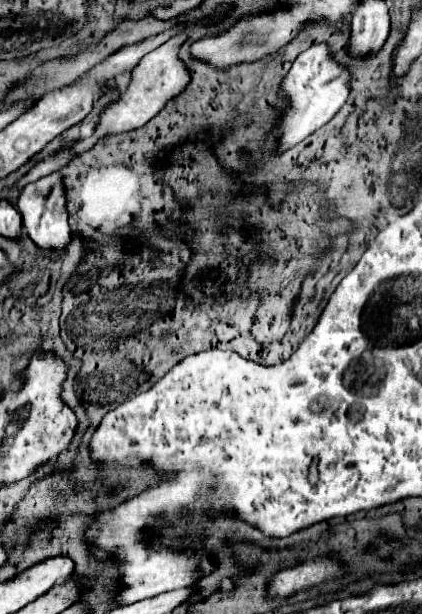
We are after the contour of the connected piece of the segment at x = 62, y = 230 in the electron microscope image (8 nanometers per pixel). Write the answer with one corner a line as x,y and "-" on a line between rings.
52,172
40,180
36,180
34,184
26,184
20,192
18,198
18,210
22,214
22,222
24,228
28,232
28,236
36,242
36,246
44,248
44,250
62,250
64,246
68,246
68,238
70,238
70,226
68,226
68,210
66,210
66,200
68,190
64,184
64,178
60,172

